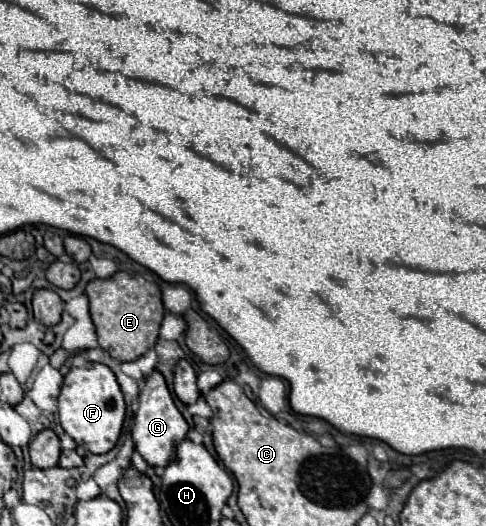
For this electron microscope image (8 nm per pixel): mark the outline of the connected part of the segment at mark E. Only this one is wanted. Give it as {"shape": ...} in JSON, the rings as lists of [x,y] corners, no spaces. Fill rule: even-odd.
{"shape":[[[116,272],[110,278],[94,278],[86,286],[90,314],[96,326],[98,344],[116,360],[130,362],[140,358],[158,340],[160,322],[164,318],[162,292],[158,284],[146,282],[140,274]]]}

